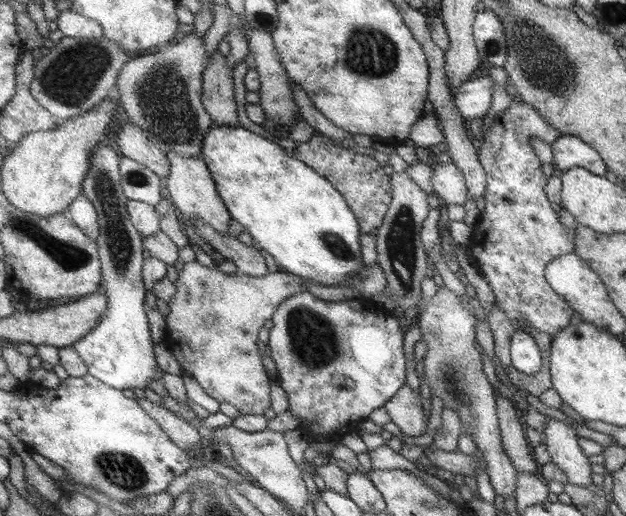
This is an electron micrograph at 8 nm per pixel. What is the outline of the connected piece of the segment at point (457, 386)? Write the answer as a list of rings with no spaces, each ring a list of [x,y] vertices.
[[[446,285],[439,288],[432,299],[424,303],[426,310],[420,316],[421,340],[428,346],[422,359],[424,382],[430,388],[436,403],[454,410],[462,421],[462,433],[469,433],[481,453],[485,472],[496,495],[505,499],[515,496],[517,471],[510,458],[507,458],[497,416],[497,397],[492,387],[493,378],[485,366],[482,351],[476,350],[476,317],[462,305],[460,297],[454,295]]]

